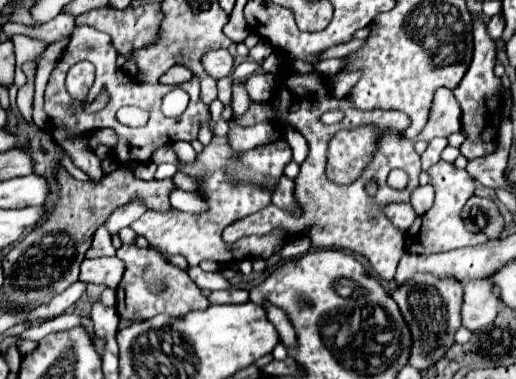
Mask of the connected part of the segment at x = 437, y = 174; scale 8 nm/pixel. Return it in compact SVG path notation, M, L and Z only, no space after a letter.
M445 161L435 163L427 173L429 173L431 185L435 189L435 203L425 215L417 217L415 223L411 225L411 229L407 231L407 241L405 241L407 253L429 255L429 253L439 253L439 251L447 251L447 249L459 249L459 247L471 247L471 245L485 243L487 237L471 235L465 229L463 219L461 219L461 209L465 207L469 197L473 197L473 193L475 193L475 181L469 177L469 173L465 169L457 169L453 163L445 163Z

